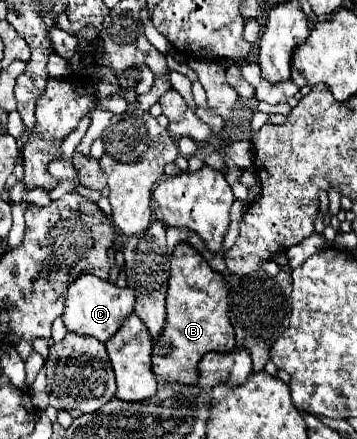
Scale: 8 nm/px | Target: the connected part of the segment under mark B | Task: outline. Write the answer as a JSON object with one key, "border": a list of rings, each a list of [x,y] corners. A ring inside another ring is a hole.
{"border":[[[180,243],[172,257],[170,257],[170,279],[166,291],[166,325],[160,333],[160,339],[152,343],[152,371],[156,377],[164,379],[166,383],[178,385],[194,385],[198,381],[196,365],[198,361],[210,353],[232,353],[234,349],[234,329],[228,319],[228,285],[224,277],[210,269],[210,265],[196,253],[194,247],[188,243]]]}

